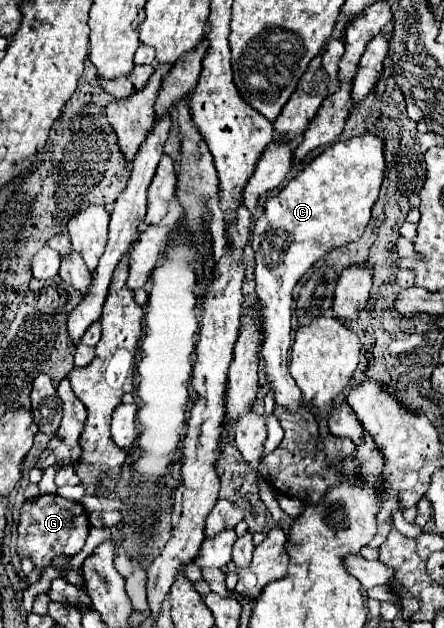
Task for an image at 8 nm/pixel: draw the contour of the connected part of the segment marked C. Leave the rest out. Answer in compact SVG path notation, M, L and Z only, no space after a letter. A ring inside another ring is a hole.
M371 133L351 137L347 141L333 143L323 153L319 153L311 163L303 167L303 171L293 177L277 195L265 201L263 215L255 221L251 247L255 251L255 281L257 281L257 295L261 301L261 319L263 319L263 361L267 367L267 379L271 381L271 389L275 391L275 403L285 407L299 407L301 405L301 389L297 387L295 379L289 375L287 367L287 351L291 345L291 291L301 279L301 275L323 255L327 255L333 247L341 247L349 241L355 241L363 235L369 219L371 207L377 201L379 187L385 175L385 157L383 157L383 141Z

